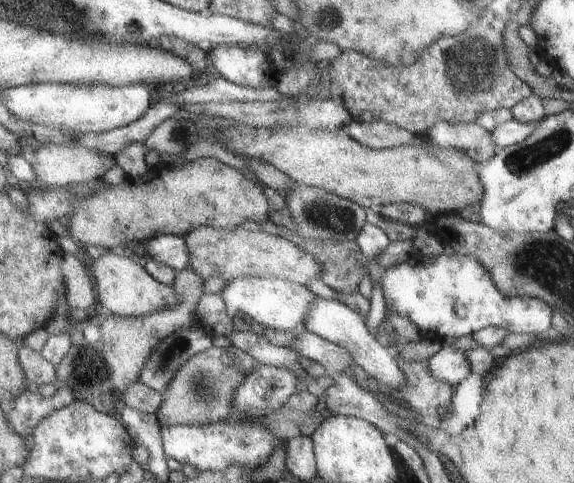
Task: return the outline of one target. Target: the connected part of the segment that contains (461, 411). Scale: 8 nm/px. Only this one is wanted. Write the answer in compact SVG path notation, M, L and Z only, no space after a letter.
M470 374L454 394L454 402L444 416L442 430L448 434L460 434L464 428L472 426L480 416L480 404L484 402L484 378L480 374Z

